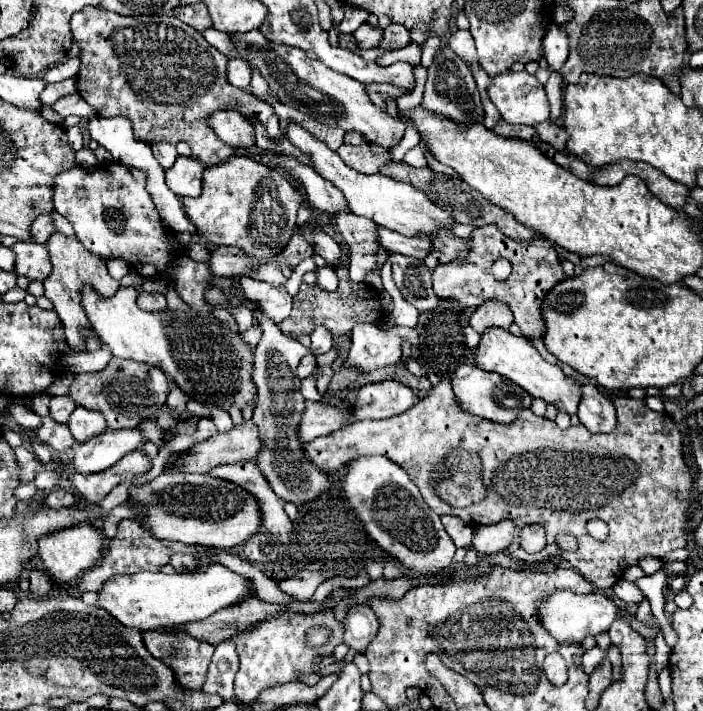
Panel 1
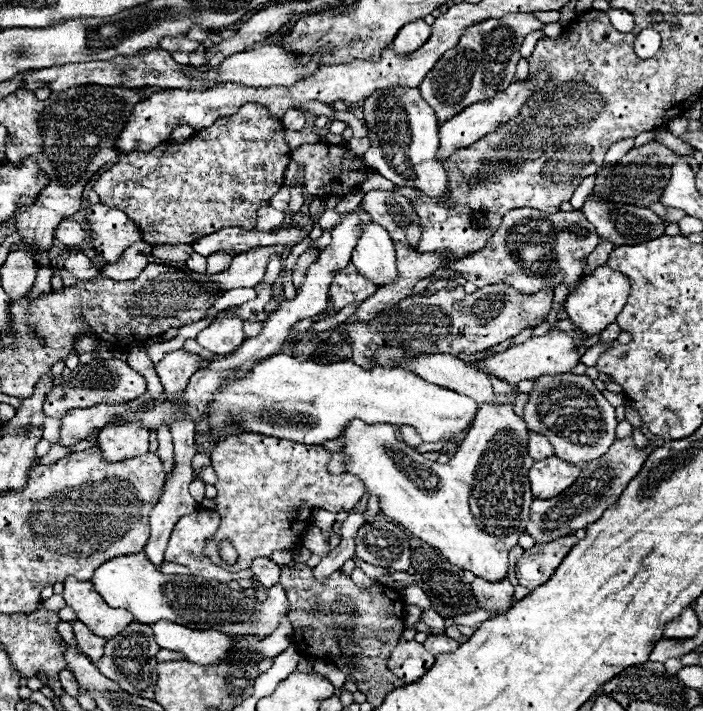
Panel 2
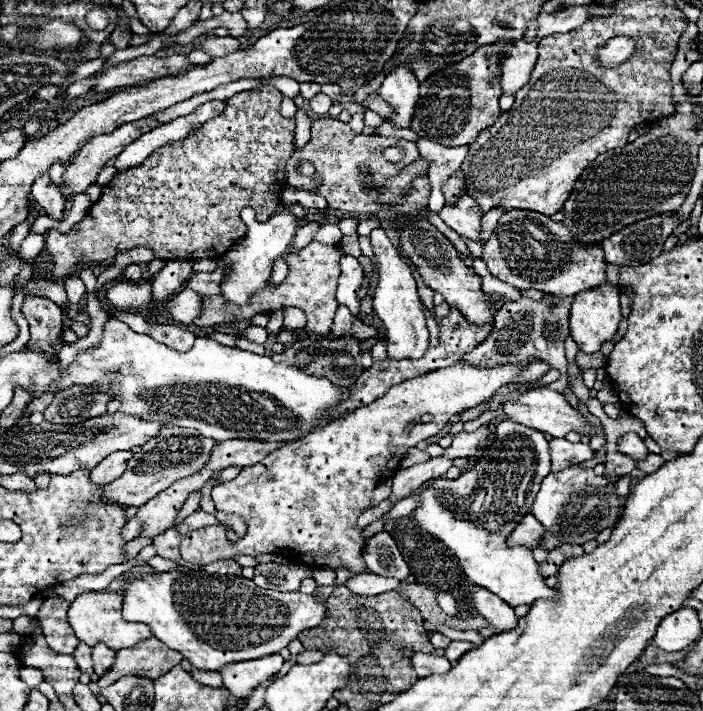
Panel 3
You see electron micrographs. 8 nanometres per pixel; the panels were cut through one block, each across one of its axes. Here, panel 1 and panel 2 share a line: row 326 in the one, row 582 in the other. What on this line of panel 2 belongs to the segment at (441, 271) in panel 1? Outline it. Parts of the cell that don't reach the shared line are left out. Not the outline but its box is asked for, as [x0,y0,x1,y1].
[516,536,576,590]

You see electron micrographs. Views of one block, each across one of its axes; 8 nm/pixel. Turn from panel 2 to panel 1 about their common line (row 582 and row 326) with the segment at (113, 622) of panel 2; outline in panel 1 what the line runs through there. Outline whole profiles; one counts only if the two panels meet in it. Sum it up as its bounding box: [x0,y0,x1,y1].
[44,232,120,352]

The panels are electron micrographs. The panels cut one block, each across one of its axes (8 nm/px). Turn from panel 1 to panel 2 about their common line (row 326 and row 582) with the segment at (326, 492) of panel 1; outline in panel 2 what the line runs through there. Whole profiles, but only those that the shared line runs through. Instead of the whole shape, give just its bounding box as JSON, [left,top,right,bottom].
[250,558,280,588]

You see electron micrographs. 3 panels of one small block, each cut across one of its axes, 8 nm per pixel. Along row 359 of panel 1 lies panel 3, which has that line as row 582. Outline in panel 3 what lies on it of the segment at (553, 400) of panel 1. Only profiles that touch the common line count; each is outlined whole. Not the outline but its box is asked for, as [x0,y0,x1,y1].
[412,420,554,606]

